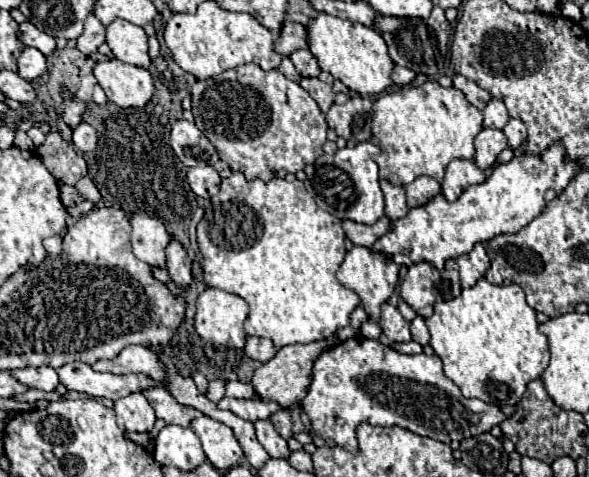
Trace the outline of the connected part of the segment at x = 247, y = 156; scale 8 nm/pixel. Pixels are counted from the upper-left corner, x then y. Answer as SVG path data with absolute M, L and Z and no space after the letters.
M241 65L223 71L191 89L195 125L215 145L219 157L231 171L243 173L249 181L285 177L323 155L327 121L311 95L277 69L263 71L257 65Z

